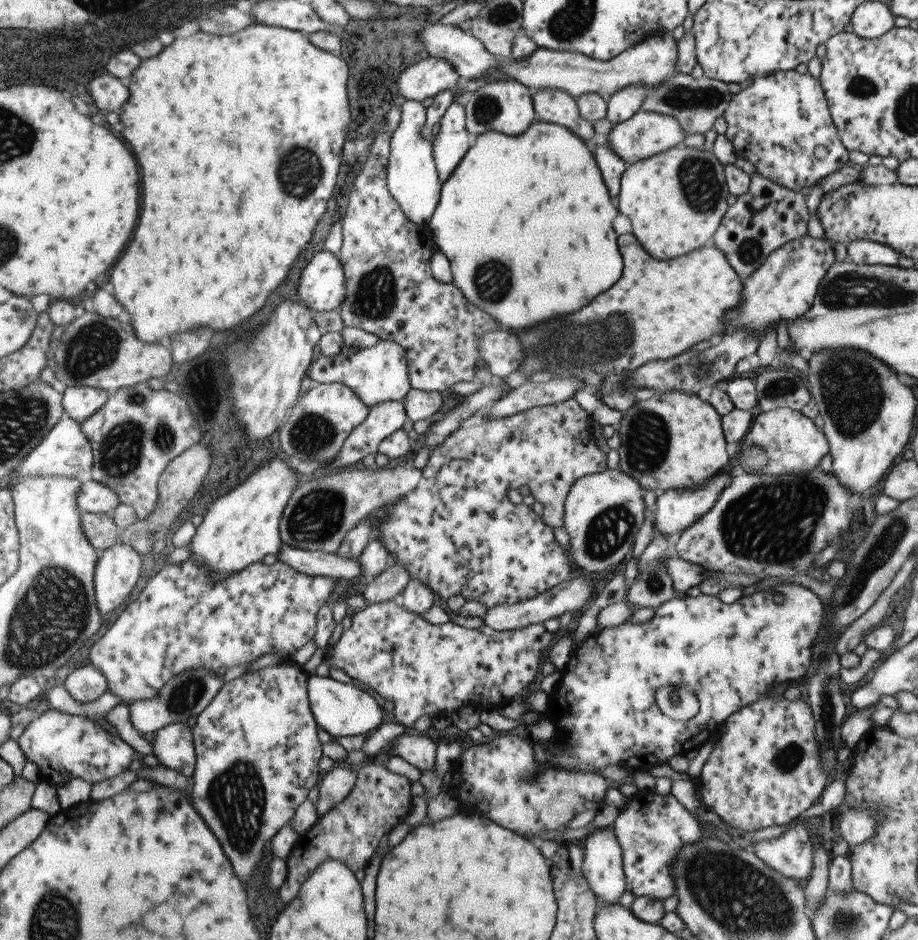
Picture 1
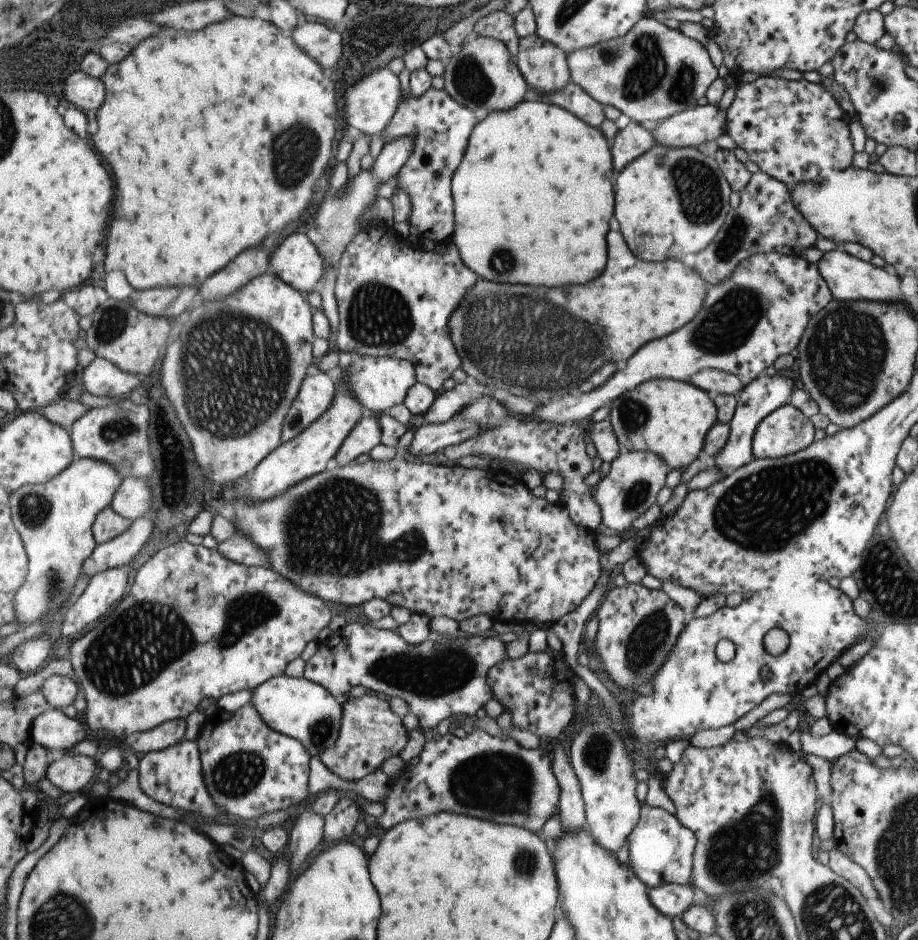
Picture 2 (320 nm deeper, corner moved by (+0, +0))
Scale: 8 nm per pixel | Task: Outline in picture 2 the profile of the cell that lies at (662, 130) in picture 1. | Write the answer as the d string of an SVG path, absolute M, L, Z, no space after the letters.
M695 105L666 118L651 131L655 144L695 147L726 134L726 110L715 105Z

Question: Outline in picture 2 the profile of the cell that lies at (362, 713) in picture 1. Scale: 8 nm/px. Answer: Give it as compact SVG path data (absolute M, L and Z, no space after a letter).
M281 674L264 680L251 691L249 702L263 724L279 734L297 740L310 757L329 748L339 734L340 701L335 700L322 686L303 677L294 678Z

